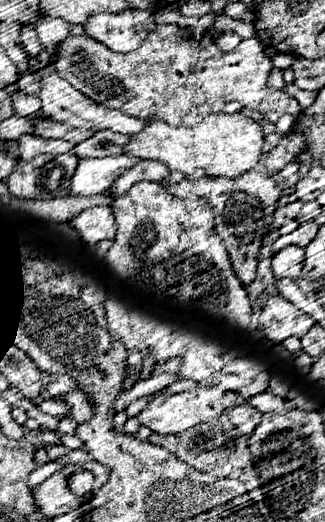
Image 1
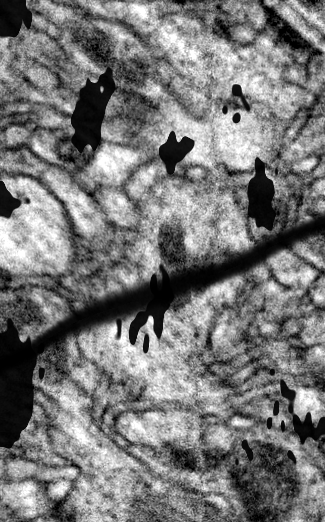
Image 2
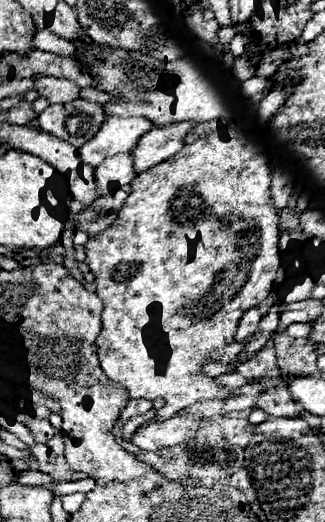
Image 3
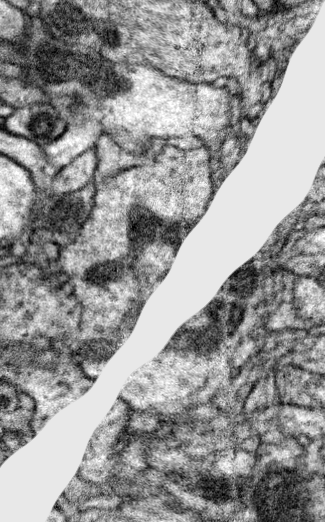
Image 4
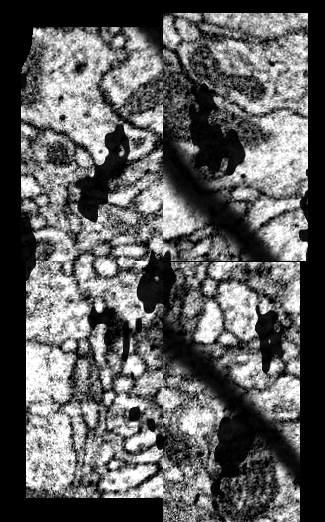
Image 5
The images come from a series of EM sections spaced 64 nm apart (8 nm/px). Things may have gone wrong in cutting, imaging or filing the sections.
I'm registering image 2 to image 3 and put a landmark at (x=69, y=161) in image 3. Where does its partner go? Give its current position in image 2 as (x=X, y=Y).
(x=61, y=183)

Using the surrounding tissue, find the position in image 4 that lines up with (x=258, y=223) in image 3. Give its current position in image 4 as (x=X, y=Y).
(x=252, y=266)

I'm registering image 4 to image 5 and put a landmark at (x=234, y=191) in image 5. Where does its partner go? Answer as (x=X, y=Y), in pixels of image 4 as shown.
(x=93, y=136)

